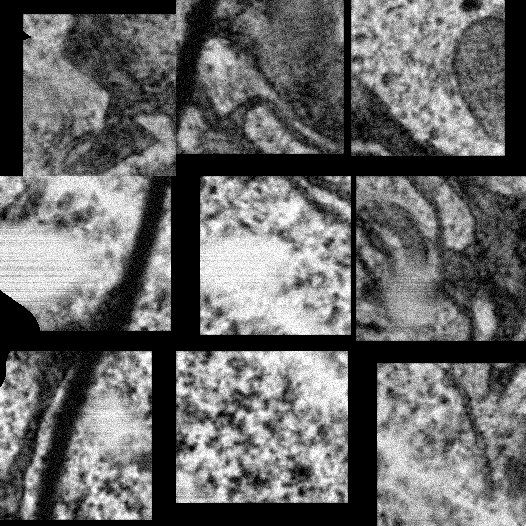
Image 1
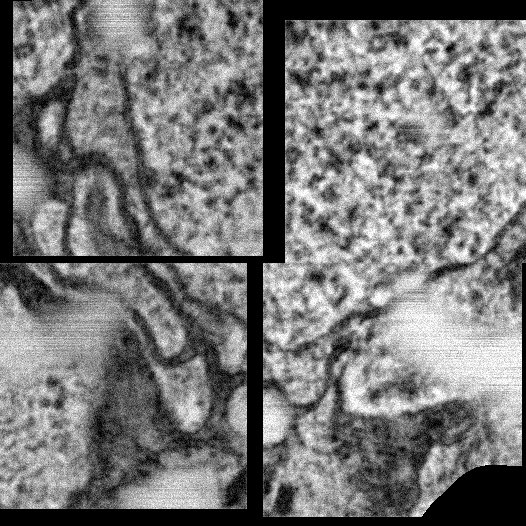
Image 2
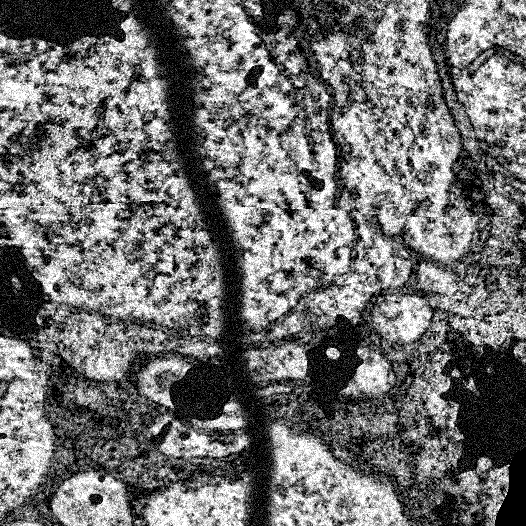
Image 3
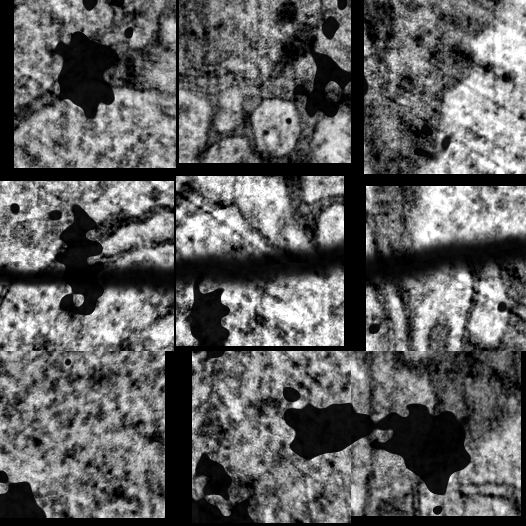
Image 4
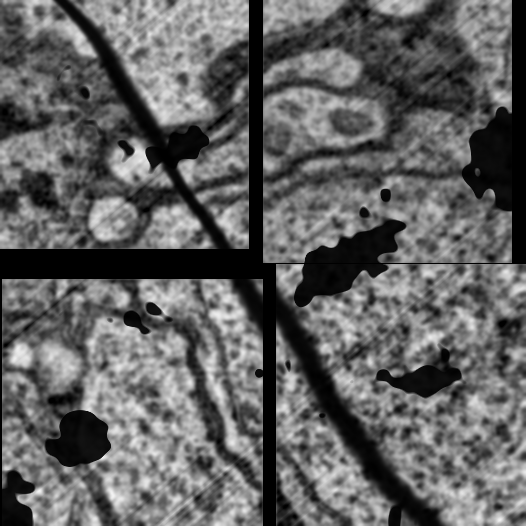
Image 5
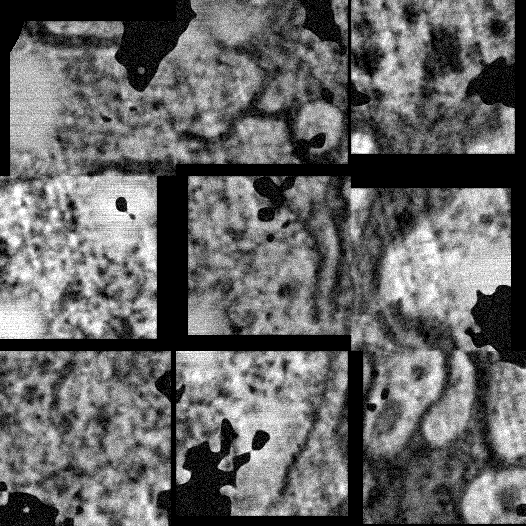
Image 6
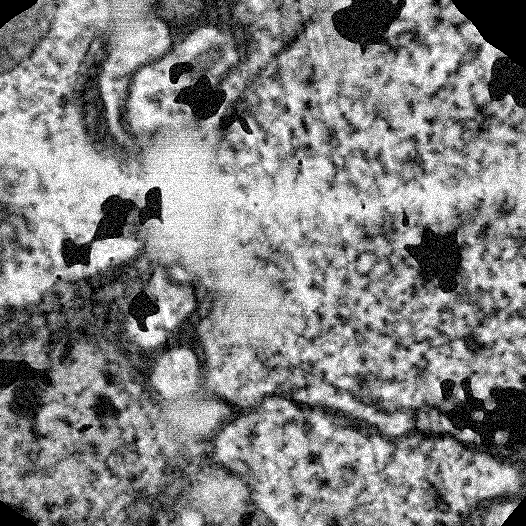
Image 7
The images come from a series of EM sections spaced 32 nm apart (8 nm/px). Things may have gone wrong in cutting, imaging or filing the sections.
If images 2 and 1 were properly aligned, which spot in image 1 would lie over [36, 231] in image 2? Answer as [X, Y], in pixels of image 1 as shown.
[469, 214]

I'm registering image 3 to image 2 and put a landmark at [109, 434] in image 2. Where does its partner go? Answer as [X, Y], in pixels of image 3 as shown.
[358, 458]

